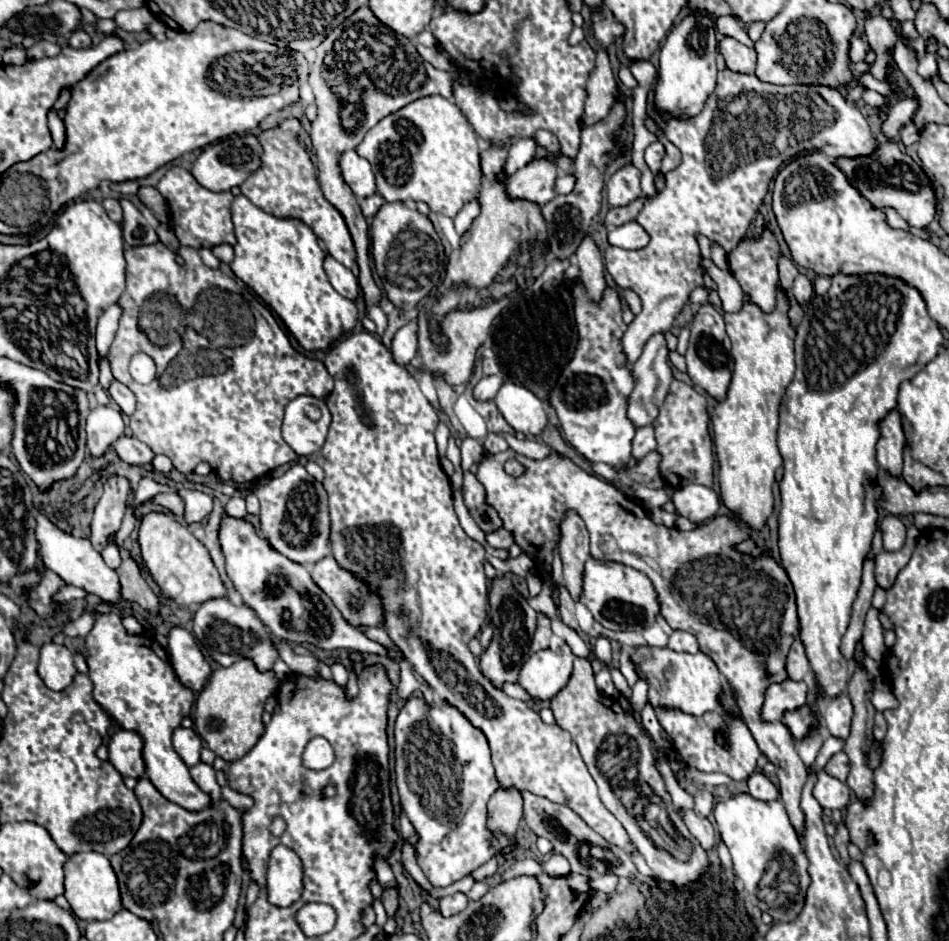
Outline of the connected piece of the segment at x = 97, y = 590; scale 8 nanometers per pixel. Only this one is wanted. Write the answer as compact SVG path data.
M38 514L38 528L36 528L36 538L40 544L40 554L44 564L56 572L66 584L74 584L84 588L90 594L100 596L104 602L108 604L118 604L122 602L122 594L120 594L120 580L116 570L112 570L110 566L104 564L102 556L92 548L90 540L82 540L76 538L72 534L62 532L56 524L52 524L44 514Z

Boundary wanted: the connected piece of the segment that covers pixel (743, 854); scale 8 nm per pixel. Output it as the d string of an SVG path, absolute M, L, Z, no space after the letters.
M742 792L742 794L736 794L736 796L724 800L724 802L718 802L714 806L714 818L716 818L720 838L730 850L734 870L748 890L750 902L756 904L760 910L768 912L778 922L794 920L794 916L798 916L798 912L802 910L802 900L806 896L810 876L806 872L808 860L806 860L804 848L802 848L802 844L800 844L800 840L798 840L798 836L790 824L790 818L786 814L784 804L778 800L762 802L762 800L756 800L750 794Z

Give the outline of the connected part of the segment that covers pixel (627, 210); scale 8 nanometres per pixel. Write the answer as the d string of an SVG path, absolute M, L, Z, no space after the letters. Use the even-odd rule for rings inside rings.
M638 198L632 204L622 206L622 208L610 208L604 218L606 228L616 228L616 226L622 226L622 224L634 220L638 216L638 212L642 210L642 206L644 206L644 198Z

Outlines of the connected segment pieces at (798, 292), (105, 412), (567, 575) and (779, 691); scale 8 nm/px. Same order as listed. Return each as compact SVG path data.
M798 276L796 282L794 282L794 288L792 288L798 304L806 304L812 296L814 296L814 288L812 288L812 282L806 278L806 276Z
M112 406L90 410L86 422L86 444L92 458L100 458L124 434L124 420Z
M570 512L566 520L562 522L562 538L560 538L560 558L564 566L564 586L568 588L570 596L574 602L580 600L582 596L582 574L584 574L584 564L590 558L588 552L588 530L582 524L582 518L576 512Z
M786 678L784 682L772 682L764 692L764 704L760 710L762 722L778 722L782 712L806 704L808 686L804 682L794 682Z

